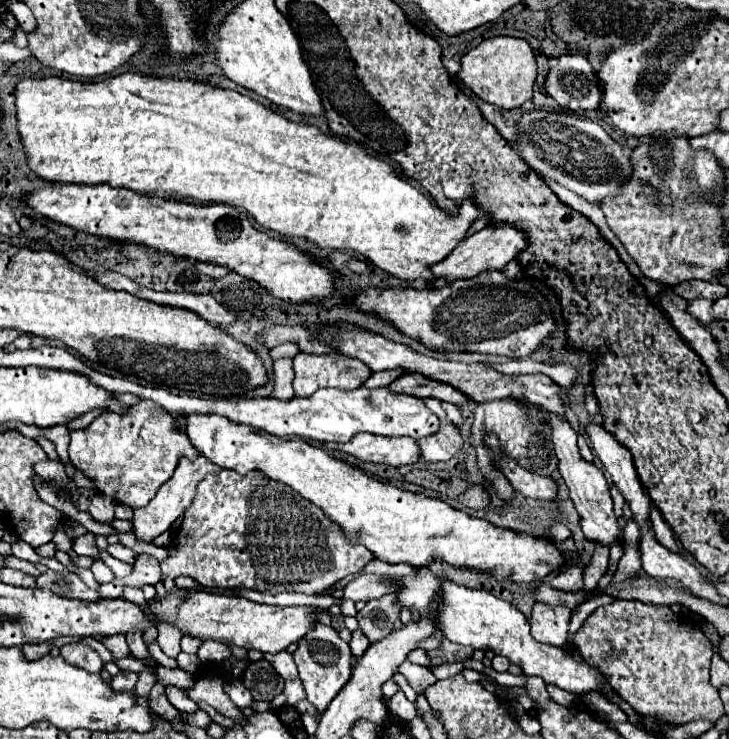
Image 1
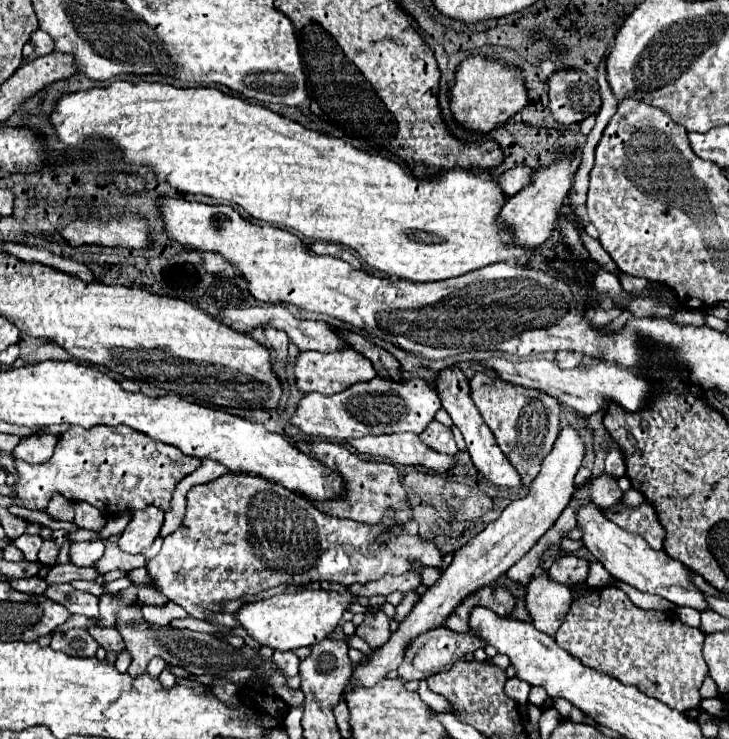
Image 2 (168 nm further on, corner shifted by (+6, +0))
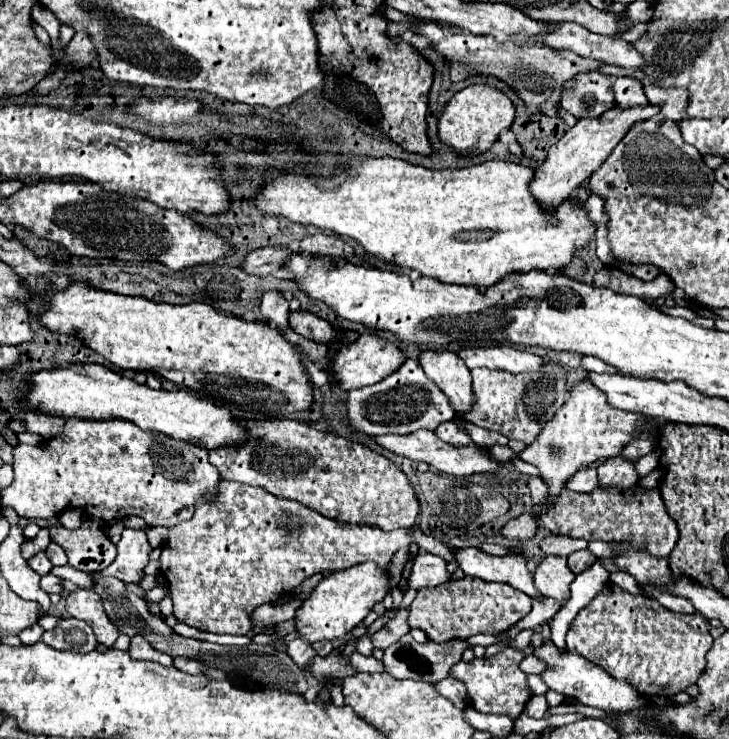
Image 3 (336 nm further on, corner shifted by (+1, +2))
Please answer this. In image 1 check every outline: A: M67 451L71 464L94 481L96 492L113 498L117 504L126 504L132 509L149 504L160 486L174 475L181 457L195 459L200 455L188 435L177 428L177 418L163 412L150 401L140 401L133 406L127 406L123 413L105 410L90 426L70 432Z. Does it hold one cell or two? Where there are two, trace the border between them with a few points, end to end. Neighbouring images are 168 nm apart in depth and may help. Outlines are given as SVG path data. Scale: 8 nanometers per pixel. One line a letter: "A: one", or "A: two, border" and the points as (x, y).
A: one

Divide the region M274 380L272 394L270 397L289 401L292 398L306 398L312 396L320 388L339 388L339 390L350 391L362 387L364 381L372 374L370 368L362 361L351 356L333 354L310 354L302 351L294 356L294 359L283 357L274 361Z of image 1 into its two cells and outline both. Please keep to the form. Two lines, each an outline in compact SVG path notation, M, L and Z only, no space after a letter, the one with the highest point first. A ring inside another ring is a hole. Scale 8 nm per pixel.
M302 351L293 359L295 397L312 396L320 388L350 391L362 387L372 374L362 361L351 356L310 354Z
M283 357L276 362L274 361L274 380L272 394L270 397L281 400L289 401L295 398L293 392L293 378L295 376L293 371L293 359Z

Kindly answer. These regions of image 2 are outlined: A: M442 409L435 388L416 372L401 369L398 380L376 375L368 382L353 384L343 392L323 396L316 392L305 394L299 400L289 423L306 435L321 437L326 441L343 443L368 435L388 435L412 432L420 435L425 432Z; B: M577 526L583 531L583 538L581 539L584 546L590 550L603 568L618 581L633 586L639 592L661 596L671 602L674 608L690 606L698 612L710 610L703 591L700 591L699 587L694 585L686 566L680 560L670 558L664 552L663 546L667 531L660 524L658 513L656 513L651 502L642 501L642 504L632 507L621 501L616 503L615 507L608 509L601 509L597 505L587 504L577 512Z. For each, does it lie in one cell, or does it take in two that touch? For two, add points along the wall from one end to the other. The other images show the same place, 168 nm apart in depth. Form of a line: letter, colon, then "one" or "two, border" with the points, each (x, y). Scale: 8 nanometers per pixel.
A: one
B: two, border (603, 509), (603, 513), (613, 523), (623, 529), (637, 533), (652, 548), (663, 549)

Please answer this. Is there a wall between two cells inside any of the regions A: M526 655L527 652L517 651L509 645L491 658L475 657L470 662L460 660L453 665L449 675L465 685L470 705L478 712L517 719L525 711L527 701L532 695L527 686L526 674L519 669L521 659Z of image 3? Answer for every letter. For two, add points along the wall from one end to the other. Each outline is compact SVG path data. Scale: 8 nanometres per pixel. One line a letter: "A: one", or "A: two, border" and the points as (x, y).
A: one

